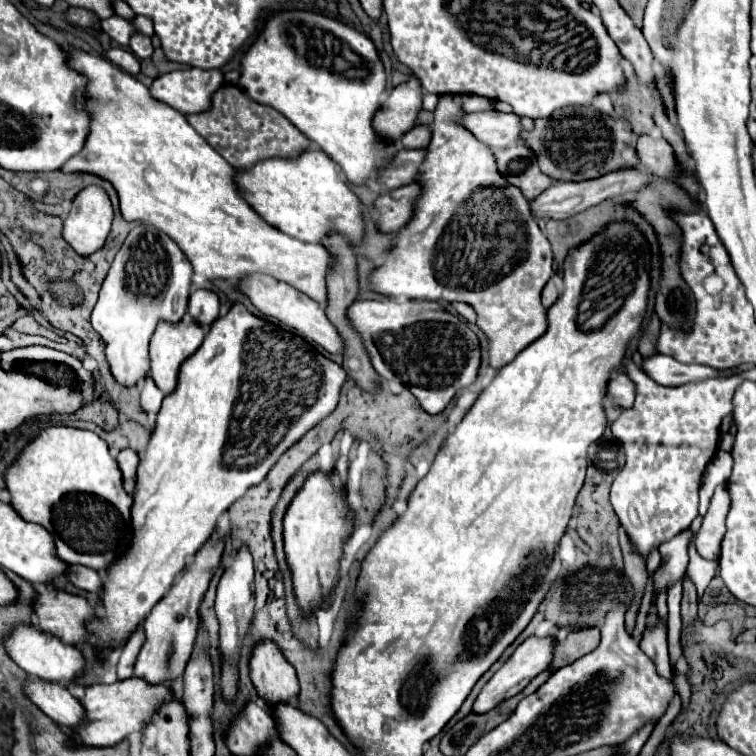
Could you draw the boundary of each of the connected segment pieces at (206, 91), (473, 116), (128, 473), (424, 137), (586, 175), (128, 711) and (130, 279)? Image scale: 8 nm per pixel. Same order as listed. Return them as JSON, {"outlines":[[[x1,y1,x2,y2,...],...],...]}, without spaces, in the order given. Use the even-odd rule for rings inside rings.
{"outlines":[[[180,69,154,79,154,83,150,85,150,93,176,111,190,115,206,111,212,93,222,83,224,73,220,69]],[[490,109,482,113,470,113,462,119,462,123,476,135,476,139,490,145,492,149,504,149,522,141,522,123,520,115,516,113,500,113,496,109]],[[122,449,118,453,118,465,122,469,122,475,124,475,124,489,128,493,134,493,136,489,136,469,138,469,138,463,140,463,140,457,134,449]],[[416,125,408,133,404,133,404,137,400,141,408,149,422,149,430,141,430,129,428,129,428,125]],[[594,107,560,109,548,119,536,119,534,131,524,131,522,137,526,145,534,149,540,169,562,181,586,181,620,167,638,165,634,149,636,135,630,131,628,121,616,115,602,115]],[[130,677,128,681,116,681,112,685,90,685,86,687,86,695,82,699,82,705,88,715,88,723,74,729,72,737,88,747,112,747,124,741,130,733,142,733,144,725,148,725,150,717,156,715,156,711,166,705,168,701,174,701,174,689,170,685,152,685,146,681,140,681,138,677]],[[148,223,134,225,134,229,128,233,124,245,120,247,118,255,112,261,112,267,100,289,98,303,92,311,92,327,106,341,106,359,118,383,130,387,138,383,138,379,146,377,150,369,148,343,156,329,156,323,162,319,180,321,180,317,184,317,188,305,188,293,190,293,190,277,192,277,192,263,186,261,176,241,172,241,166,233,160,233,160,229,156,229,154,225]]]}

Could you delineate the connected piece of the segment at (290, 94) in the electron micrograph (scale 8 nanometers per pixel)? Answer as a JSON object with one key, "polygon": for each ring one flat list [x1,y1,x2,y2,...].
{"polygon":[[282,11,282,13,272,13,264,18,262,23,263,28,258,33,258,39,253,41,253,44,245,50,242,56,242,77,240,77,240,87,246,91,246,95,250,95,254,101,258,103,266,103,270,107,274,107,276,111,280,111,282,115,286,115,290,119,290,123,300,131,304,133,308,139,312,139,314,143,318,143,322,147,322,151,326,151,344,171,346,179,352,183,352,185,366,185,366,181,378,173,384,165,388,165,388,161,392,161,394,157,394,141,392,139,384,139,380,137,374,127,372,127,372,119,374,119,374,113,378,111,380,107,380,97,386,89,386,71,384,71,384,63,380,59,380,53,378,49,374,47,374,43,360,31,340,23,340,21,334,21,334,19,328,19,324,15,318,15,318,13,310,13,310,11]]}

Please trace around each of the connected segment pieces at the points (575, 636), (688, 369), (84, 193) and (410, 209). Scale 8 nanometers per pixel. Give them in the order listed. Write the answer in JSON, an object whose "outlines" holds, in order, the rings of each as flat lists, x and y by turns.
{"outlines":[[[588,627,588,629,568,633,568,637,556,645,556,653,550,669,560,669,580,659,582,655,596,649,598,643,600,643,600,627]],[[652,355,644,359,644,371,648,377,652,377,660,385,684,385,690,381,696,383,704,379,732,377,740,373,738,367,728,369,728,371,718,371,712,367,702,367,702,365,684,365,668,355]],[[84,187,72,203,72,209,64,221,64,239,76,253,88,255,100,249,110,233,112,203,104,187]],[[404,185,380,195,374,203,376,211,380,213,378,223,380,229,386,233,398,233,402,227,408,225,408,219,414,215,414,203,420,197,420,185]]]}

